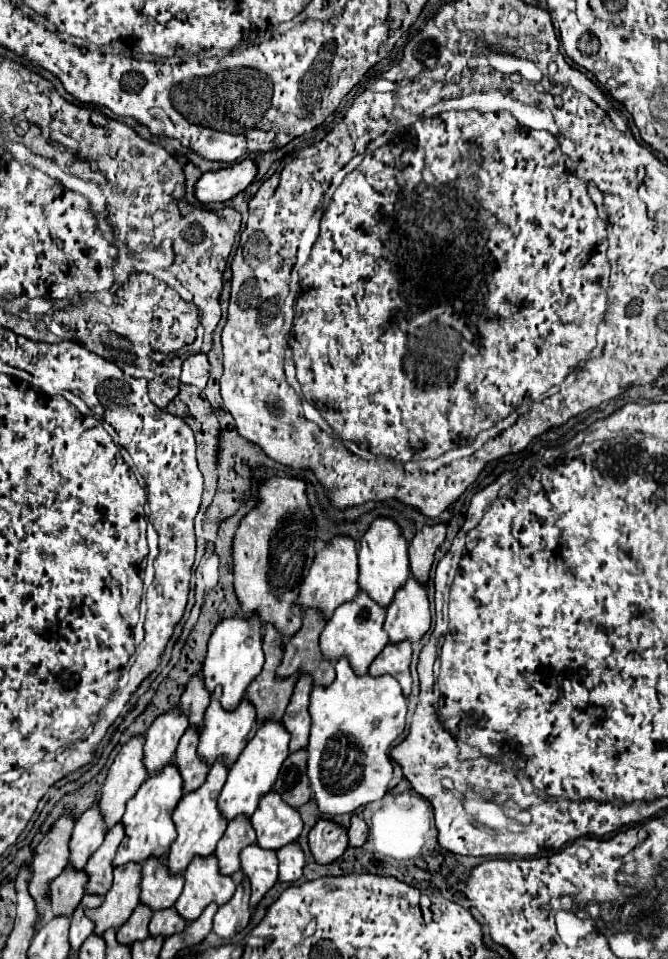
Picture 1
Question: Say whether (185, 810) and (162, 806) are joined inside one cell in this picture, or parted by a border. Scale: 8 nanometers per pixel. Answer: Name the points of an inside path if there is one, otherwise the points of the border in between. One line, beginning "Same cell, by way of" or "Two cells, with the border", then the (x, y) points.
Two cells, with the border (168, 855), (169, 848), (176, 838), (176, 826), (172, 819), (172, 813), (179, 800), (184, 796), (184, 793)

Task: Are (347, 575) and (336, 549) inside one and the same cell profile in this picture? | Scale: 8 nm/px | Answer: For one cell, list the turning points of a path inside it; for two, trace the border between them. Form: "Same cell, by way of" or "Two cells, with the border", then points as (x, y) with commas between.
Same cell, by way of (337, 564)

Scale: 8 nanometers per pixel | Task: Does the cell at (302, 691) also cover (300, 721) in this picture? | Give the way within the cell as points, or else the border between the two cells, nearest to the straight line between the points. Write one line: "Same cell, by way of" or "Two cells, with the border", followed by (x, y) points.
Same cell, by way of (303, 706)

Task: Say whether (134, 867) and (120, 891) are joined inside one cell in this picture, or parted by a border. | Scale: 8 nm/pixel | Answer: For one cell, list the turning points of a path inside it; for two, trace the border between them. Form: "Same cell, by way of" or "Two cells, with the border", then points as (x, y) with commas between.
Same cell, by way of (126, 879)

